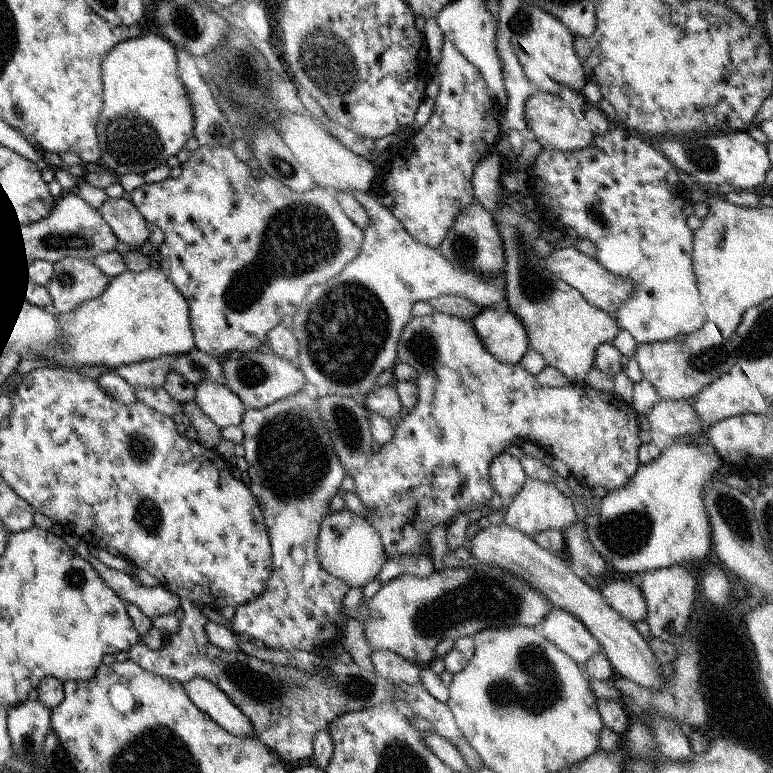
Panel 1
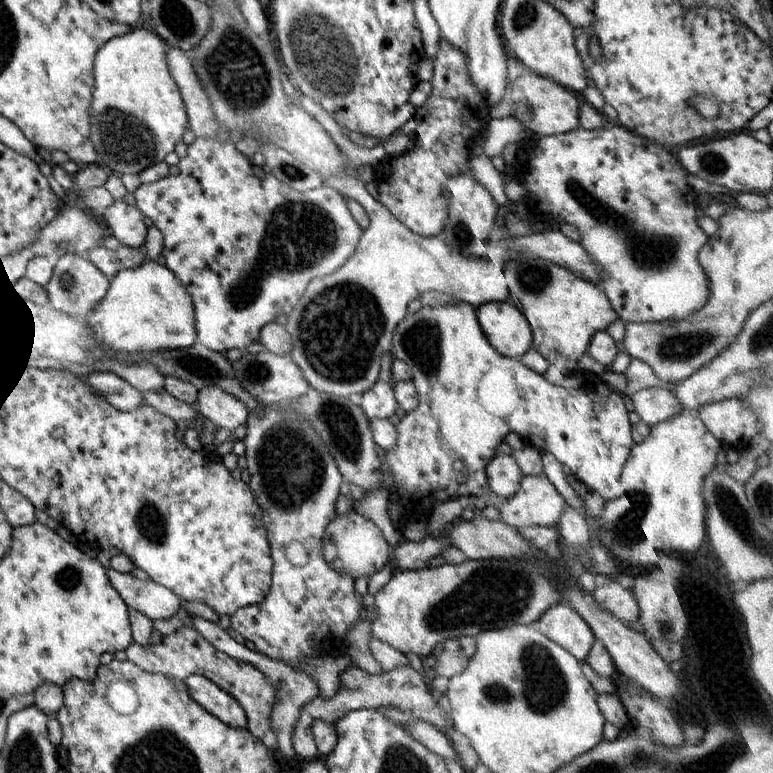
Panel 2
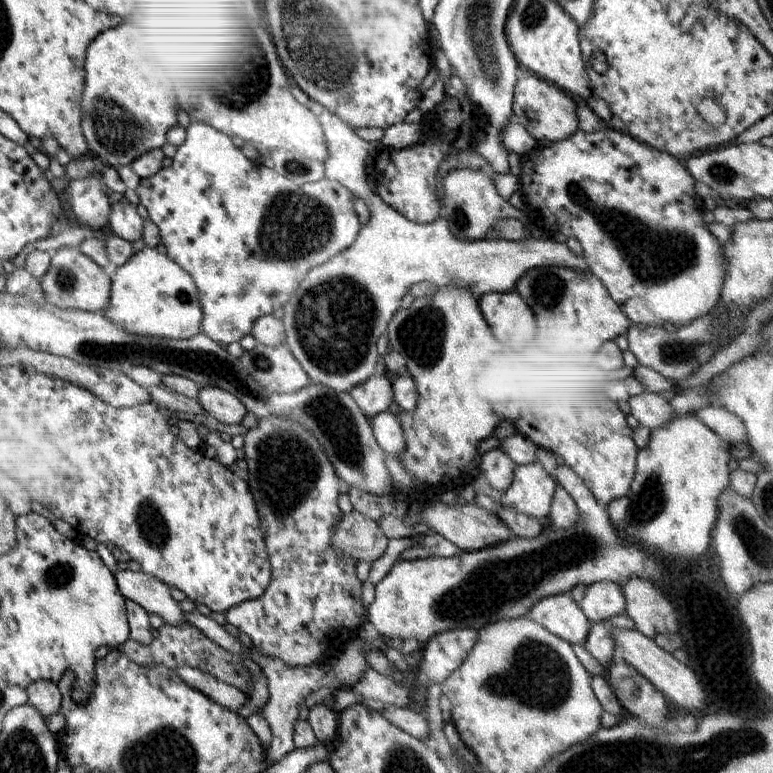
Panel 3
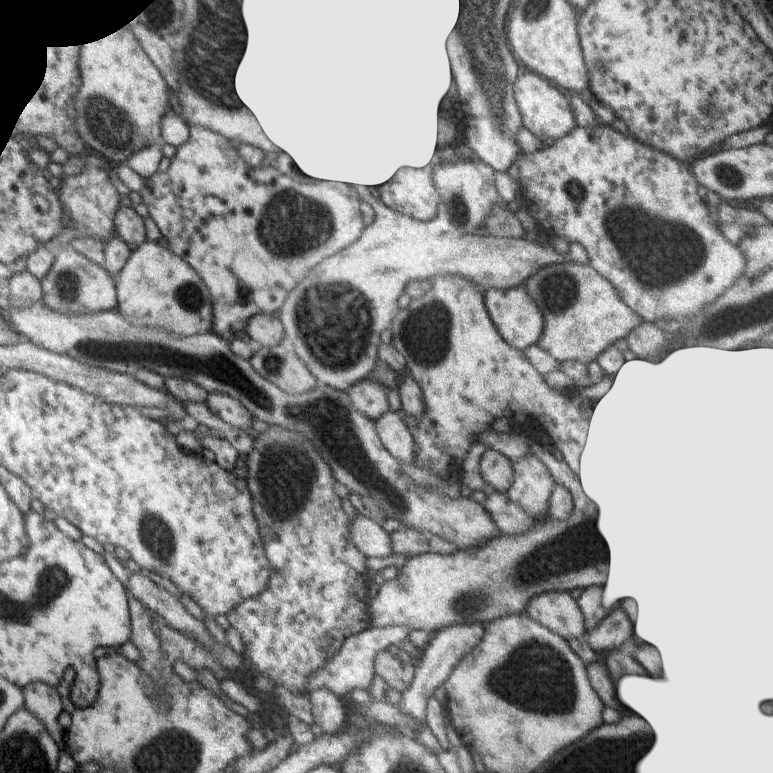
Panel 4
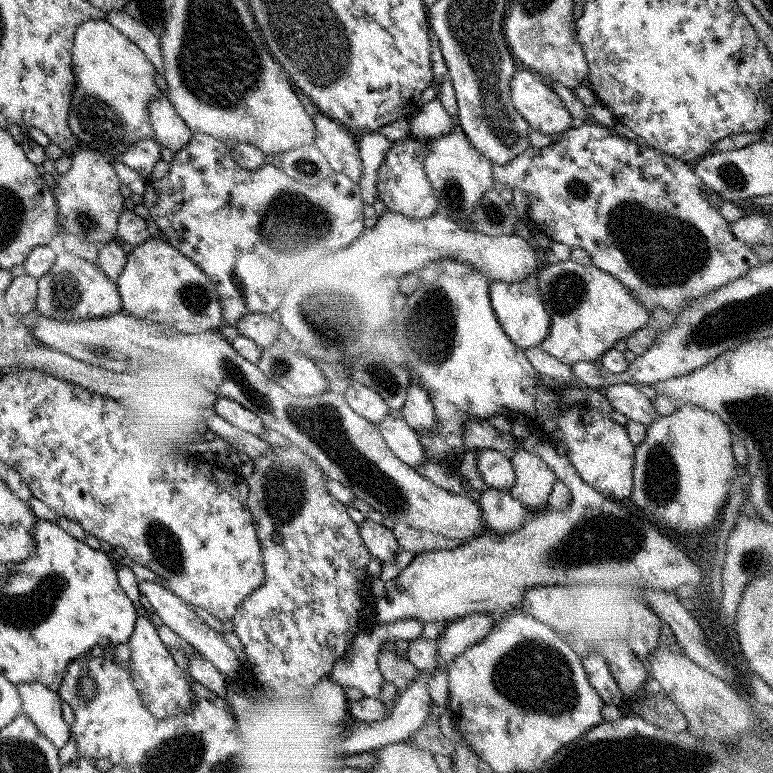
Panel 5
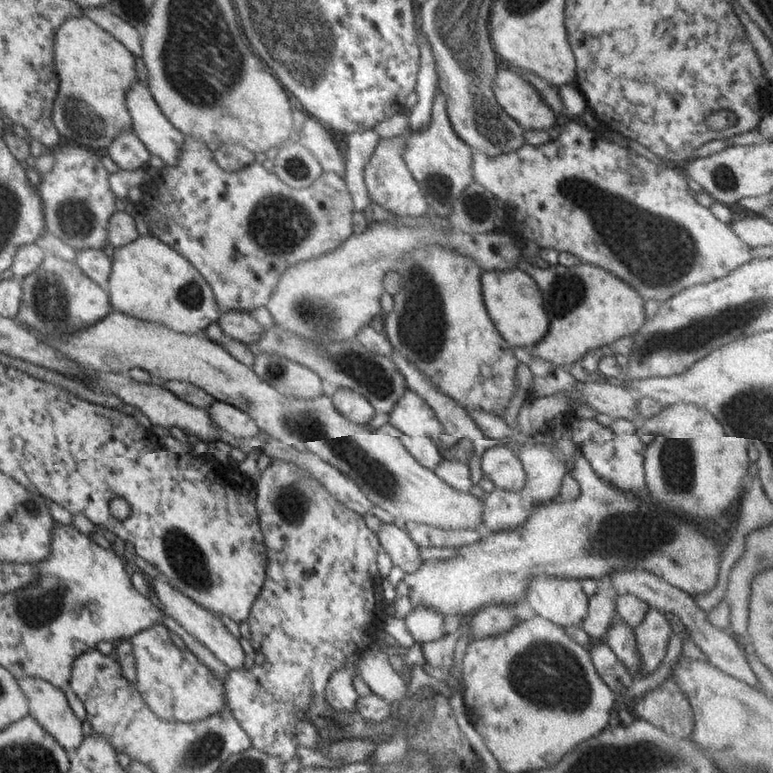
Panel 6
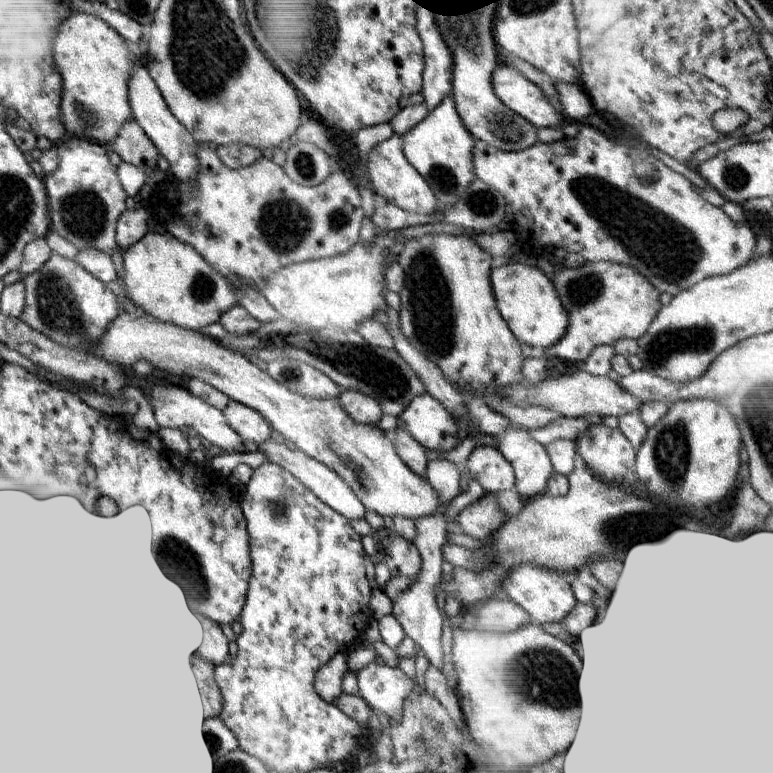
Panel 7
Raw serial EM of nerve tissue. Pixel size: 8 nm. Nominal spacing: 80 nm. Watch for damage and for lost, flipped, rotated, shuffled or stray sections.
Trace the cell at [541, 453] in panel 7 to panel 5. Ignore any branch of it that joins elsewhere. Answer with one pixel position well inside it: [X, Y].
[535, 481]

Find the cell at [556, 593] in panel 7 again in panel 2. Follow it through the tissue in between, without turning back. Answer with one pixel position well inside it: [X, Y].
[564, 627]

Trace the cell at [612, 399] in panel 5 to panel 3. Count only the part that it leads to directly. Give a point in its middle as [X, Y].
[653, 411]

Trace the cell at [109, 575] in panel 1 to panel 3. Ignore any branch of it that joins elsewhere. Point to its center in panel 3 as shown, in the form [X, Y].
[150, 593]

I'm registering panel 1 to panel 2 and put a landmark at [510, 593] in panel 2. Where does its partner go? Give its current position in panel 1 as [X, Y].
[512, 594]

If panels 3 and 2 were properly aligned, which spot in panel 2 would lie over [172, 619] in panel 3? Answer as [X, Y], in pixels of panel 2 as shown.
[176, 626]

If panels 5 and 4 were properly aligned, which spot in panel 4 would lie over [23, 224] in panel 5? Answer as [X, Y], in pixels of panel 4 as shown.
[23, 224]

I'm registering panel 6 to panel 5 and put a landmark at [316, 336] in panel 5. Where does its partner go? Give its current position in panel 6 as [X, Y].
[305, 337]

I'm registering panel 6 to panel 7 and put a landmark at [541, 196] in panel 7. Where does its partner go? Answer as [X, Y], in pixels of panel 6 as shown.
[530, 197]

